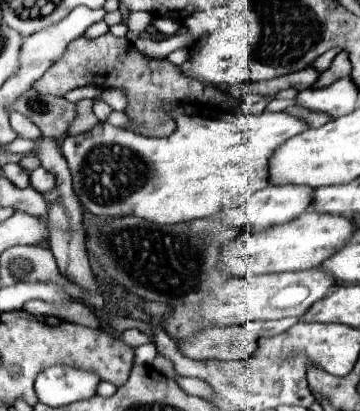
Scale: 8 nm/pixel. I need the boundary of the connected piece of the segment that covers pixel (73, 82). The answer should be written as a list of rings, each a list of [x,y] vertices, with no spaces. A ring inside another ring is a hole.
[[[105,34],[95,40],[85,40],[83,36],[73,40],[65,52],[65,56],[55,62],[49,72],[43,74],[33,88],[41,94],[65,96],[73,88],[81,88],[87,84],[97,84],[99,88],[125,88],[129,96],[129,106],[125,114],[133,122],[129,128],[133,132],[141,132],[145,136],[169,136],[175,132],[175,122],[161,110],[163,102],[177,100],[199,100],[209,102],[211,88],[191,76],[185,76],[177,66],[167,60],[149,60],[127,38],[115,38],[113,34]]]

